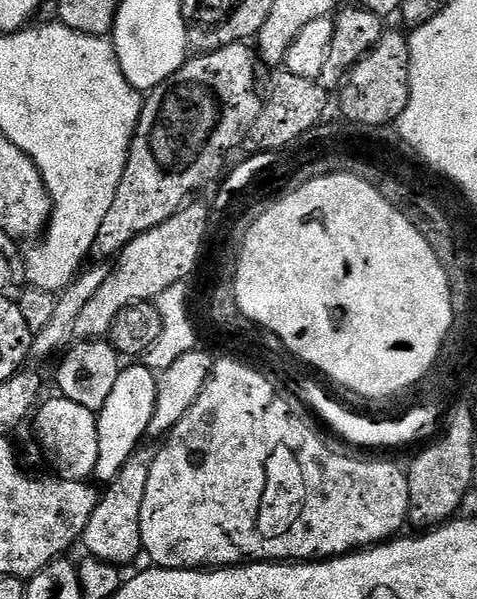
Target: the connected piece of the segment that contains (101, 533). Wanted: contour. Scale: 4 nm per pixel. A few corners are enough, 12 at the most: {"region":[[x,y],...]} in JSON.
{"region":[[140,446],[85,526],[87,556],[141,556],[141,502],[155,452]]}

